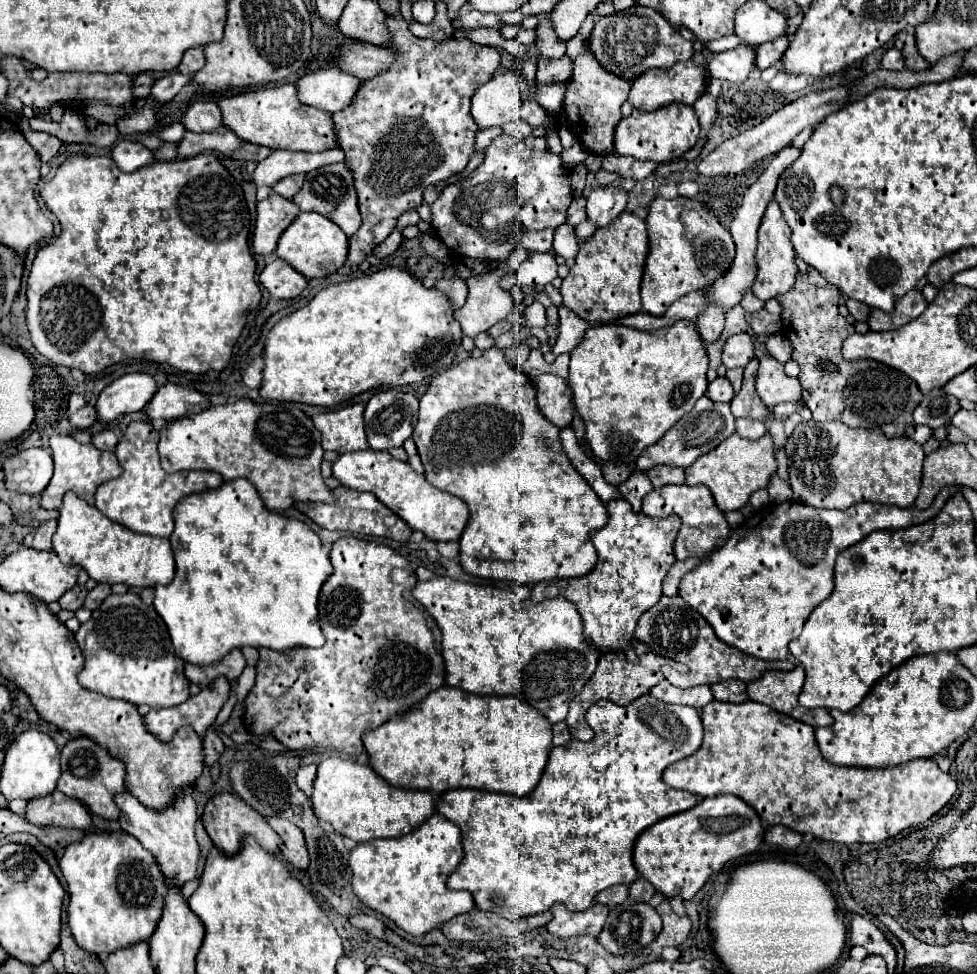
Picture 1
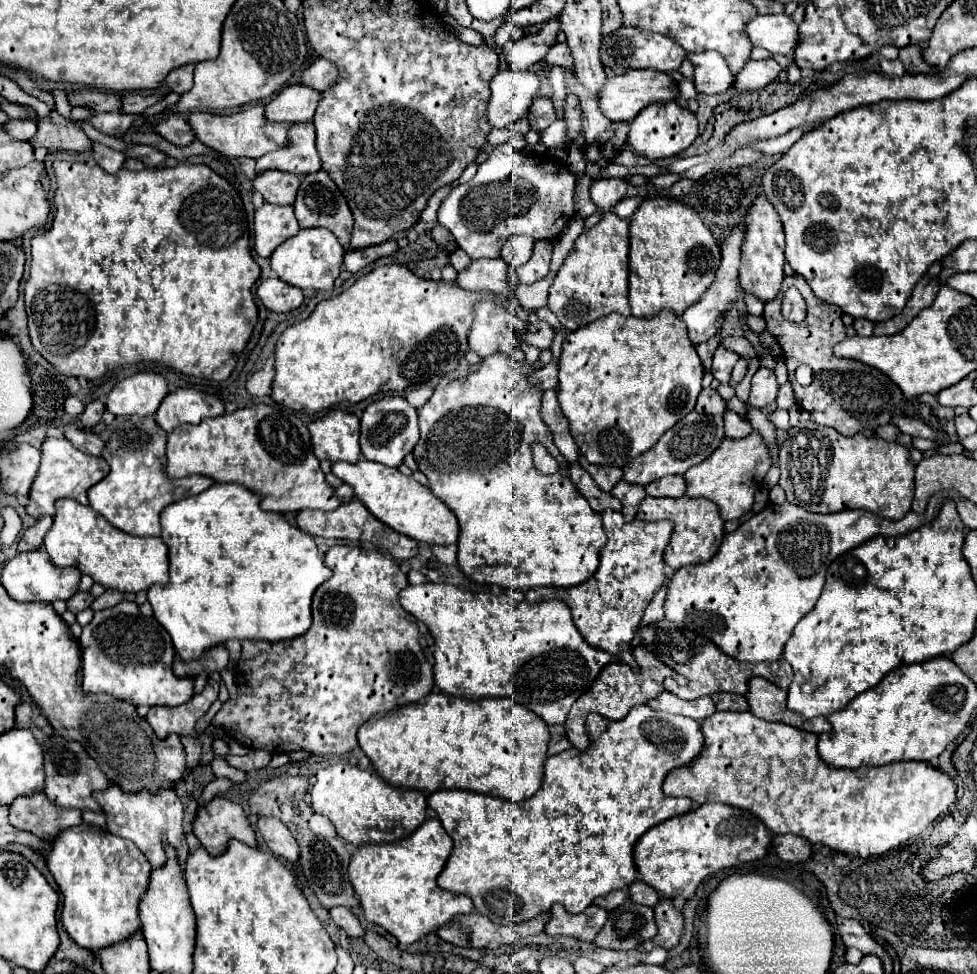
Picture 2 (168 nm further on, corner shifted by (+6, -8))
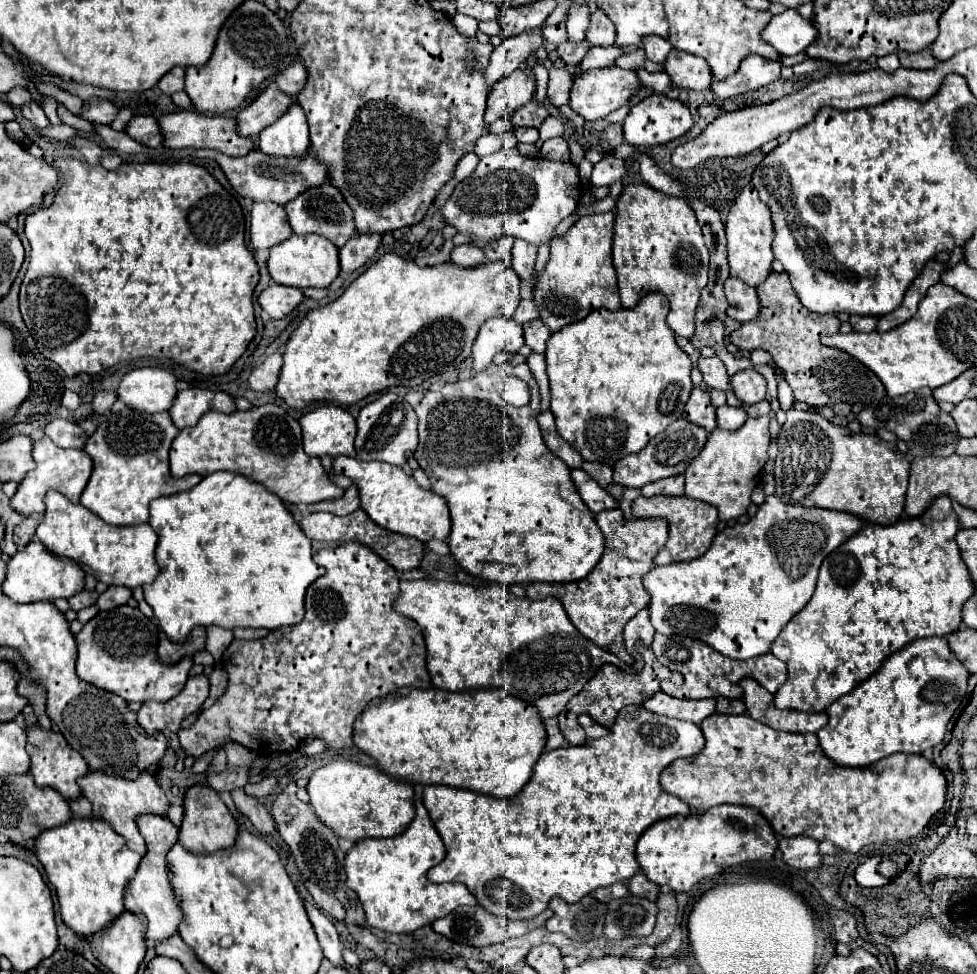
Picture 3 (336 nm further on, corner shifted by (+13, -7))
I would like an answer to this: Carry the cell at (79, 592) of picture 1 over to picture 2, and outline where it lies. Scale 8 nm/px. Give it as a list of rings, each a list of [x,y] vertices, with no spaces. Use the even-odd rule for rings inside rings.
[[[77,592],[75,596],[71,596],[71,598],[67,600],[67,610],[73,612],[73,614],[77,614],[77,612],[89,608],[91,602],[93,602],[93,596],[91,596],[91,594],[87,594],[87,592]]]

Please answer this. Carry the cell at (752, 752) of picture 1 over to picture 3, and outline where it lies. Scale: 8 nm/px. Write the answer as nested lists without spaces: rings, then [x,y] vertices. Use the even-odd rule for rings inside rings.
[[[714,713],[714,715],[710,715],[708,719],[704,719],[700,723],[700,729],[702,729],[702,733],[706,737],[706,745],[704,745],[702,753],[698,757],[686,759],[686,761],[674,761],[668,769],[662,771],[662,777],[660,777],[662,789],[668,791],[670,795],[680,797],[682,801],[686,801],[688,807],[692,809],[692,813],[704,813],[710,807],[716,807],[716,805],[722,805],[722,803],[748,805],[748,807],[756,807],[772,823],[772,829],[780,837],[806,835],[806,837],[812,837],[816,841],[828,839],[836,847],[842,847],[844,851],[858,853],[862,847],[872,845],[872,843],[898,843],[898,841],[908,841],[908,839],[916,837],[928,825],[928,821],[944,807],[946,779],[944,779],[942,771],[932,761],[928,761],[924,755],[890,755],[886,759],[880,759],[878,763],[872,763],[870,767],[844,767],[844,765],[836,765],[834,761],[830,761],[824,755],[824,751],[820,749],[816,733],[780,733],[780,731],[774,731],[772,727],[768,727],[764,723],[756,723],[756,719],[750,719],[748,715],[722,715],[722,713]]]

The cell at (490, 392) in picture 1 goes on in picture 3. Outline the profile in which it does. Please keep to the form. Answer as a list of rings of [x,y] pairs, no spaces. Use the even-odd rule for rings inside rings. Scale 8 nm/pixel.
[[[520,363],[520,365],[488,365],[488,369],[484,369],[482,373],[478,373],[476,377],[472,379],[466,379],[466,381],[458,381],[458,383],[448,383],[444,385],[442,389],[438,391],[428,391],[424,395],[424,399],[420,401],[420,405],[416,407],[416,415],[420,419],[420,425],[418,425],[418,433],[420,433],[420,445],[414,453],[416,461],[420,463],[420,467],[432,477],[432,491],[442,495],[446,501],[448,501],[448,507],[450,507],[450,517],[452,517],[452,533],[448,537],[448,545],[450,545],[450,553],[454,555],[454,559],[460,563],[460,567],[468,573],[476,573],[474,571],[474,565],[476,563],[504,563],[504,565],[512,565],[516,569],[520,569],[518,573],[524,573],[524,577],[516,577],[518,581],[506,581],[506,583],[499,583],[506,587],[518,583],[527,586],[528,583],[534,583],[534,581],[546,581],[546,583],[570,583],[570,581],[580,581],[584,579],[594,567],[596,563],[600,561],[602,553],[604,553],[604,535],[600,531],[600,527],[596,525],[596,519],[592,515],[592,511],[582,503],[580,495],[576,493],[576,487],[570,479],[570,469],[566,467],[566,463],[562,463],[558,457],[554,457],[548,447],[544,445],[544,439],[542,439],[542,433],[540,433],[540,427],[538,427],[538,417],[540,413],[540,393],[538,393],[538,385],[528,369],[526,363]],[[506,375],[514,375],[522,381],[528,383],[530,387],[530,403],[524,405],[524,407],[512,407],[510,403],[506,403],[500,395],[498,395],[498,379],[506,377]],[[470,457],[470,461],[466,463],[466,471],[462,473],[448,473],[452,463],[460,465],[462,459]]]

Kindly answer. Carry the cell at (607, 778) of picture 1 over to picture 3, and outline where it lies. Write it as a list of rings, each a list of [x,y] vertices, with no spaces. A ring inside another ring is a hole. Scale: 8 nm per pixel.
[[[642,705],[624,707],[618,713],[618,717],[616,717],[614,727],[602,727],[596,721],[592,721],[588,715],[582,715],[580,723],[582,723],[582,727],[584,727],[584,731],[588,735],[586,743],[580,745],[580,747],[564,747],[564,749],[544,751],[540,755],[540,759],[536,761],[532,779],[524,785],[524,789],[520,793],[516,793],[510,799],[488,797],[488,795],[482,795],[482,793],[474,793],[474,791],[468,791],[468,789],[456,789],[456,787],[448,787],[448,785],[428,785],[424,789],[424,807],[428,809],[432,823],[434,823],[436,831],[440,833],[440,837],[442,837],[442,841],[446,845],[444,861],[428,871],[428,879],[432,883],[450,883],[450,881],[464,883],[470,889],[470,893],[478,899],[478,903],[484,909],[492,911],[494,915],[504,915],[504,917],[510,917],[510,919],[528,919],[528,917],[540,915],[548,907],[548,901],[552,897],[562,897],[566,903],[576,903],[584,895],[588,895],[590,891],[594,891],[598,887],[608,887],[608,885],[614,885],[618,881],[628,881],[640,869],[640,865],[636,861],[636,841],[638,841],[638,837],[652,823],[656,823],[660,819],[668,819],[672,815],[684,815],[686,817],[690,813],[690,809],[688,809],[688,805],[684,801],[680,801],[678,797],[674,797],[674,795],[670,795],[666,791],[662,791],[662,787],[658,783],[660,773],[674,759],[692,757],[692,755],[700,753],[702,747],[704,747],[704,735],[700,731],[700,727],[690,723],[690,721],[678,721],[678,719],[662,717],[662,715],[656,715],[652,711],[646,711]]]

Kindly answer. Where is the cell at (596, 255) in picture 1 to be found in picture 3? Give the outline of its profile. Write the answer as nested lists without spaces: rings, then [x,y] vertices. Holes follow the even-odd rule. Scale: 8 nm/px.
[[[594,213],[580,217],[564,235],[550,241],[550,259],[540,271],[534,287],[534,303],[540,319],[550,331],[584,319],[588,313],[606,307],[620,309],[620,295],[616,289],[616,271],[612,265],[612,225],[614,213]]]

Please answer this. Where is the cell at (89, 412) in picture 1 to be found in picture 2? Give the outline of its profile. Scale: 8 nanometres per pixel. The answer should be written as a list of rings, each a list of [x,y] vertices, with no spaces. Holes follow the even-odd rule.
[[[95,400],[95,402],[87,404],[87,406],[85,406],[85,410],[83,410],[83,414],[79,416],[79,422],[81,422],[81,426],[83,426],[83,428],[93,428],[93,426],[95,426],[95,424],[101,420],[103,412],[105,412],[105,406],[103,406],[103,402]]]

